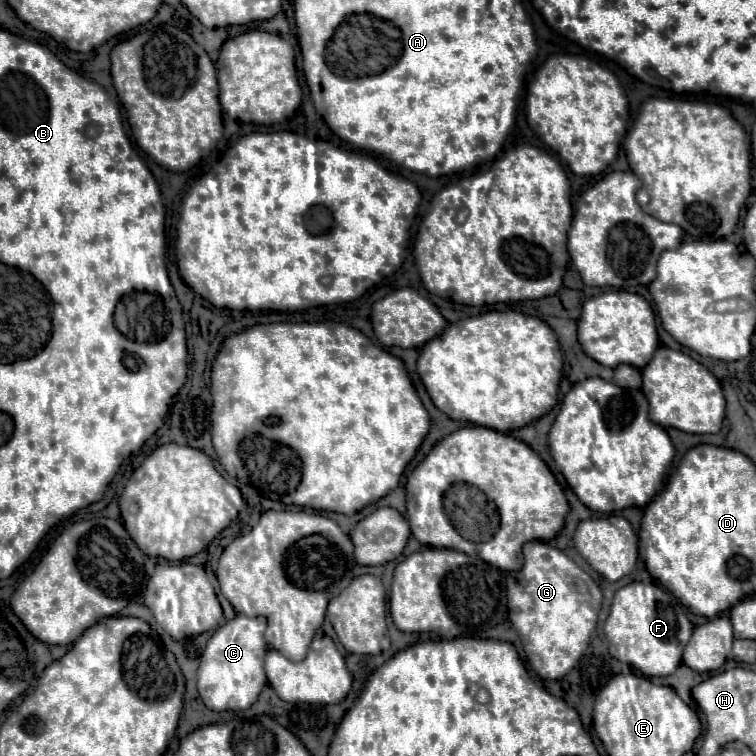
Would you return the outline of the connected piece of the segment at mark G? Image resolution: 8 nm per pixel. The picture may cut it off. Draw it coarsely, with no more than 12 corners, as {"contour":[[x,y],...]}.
{"contour":[[524,544],[508,618],[532,670],[560,680],[602,592],[564,552]]}

